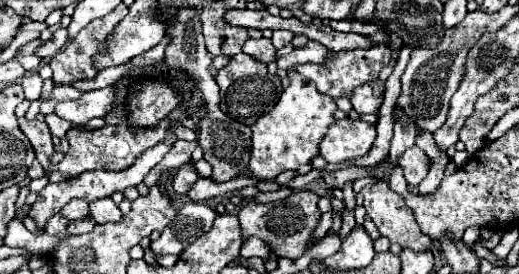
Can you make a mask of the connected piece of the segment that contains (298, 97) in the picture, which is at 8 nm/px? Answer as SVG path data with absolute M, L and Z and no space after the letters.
M308 40L304 48L294 48L290 54L280 56L276 60L278 68L288 72L290 86L282 92L272 112L268 112L266 116L258 118L252 124L252 154L248 162L248 174L252 178L274 180L282 170L298 170L298 166L310 164L312 158L320 154L318 146L324 134L328 132L328 128L332 126L332 122L336 122L334 112L338 110L338 106L332 96L318 92L316 84L312 84L312 80L304 78L302 74L298 74L294 66L304 62L326 62L332 54L334 50L328 50L320 42Z

